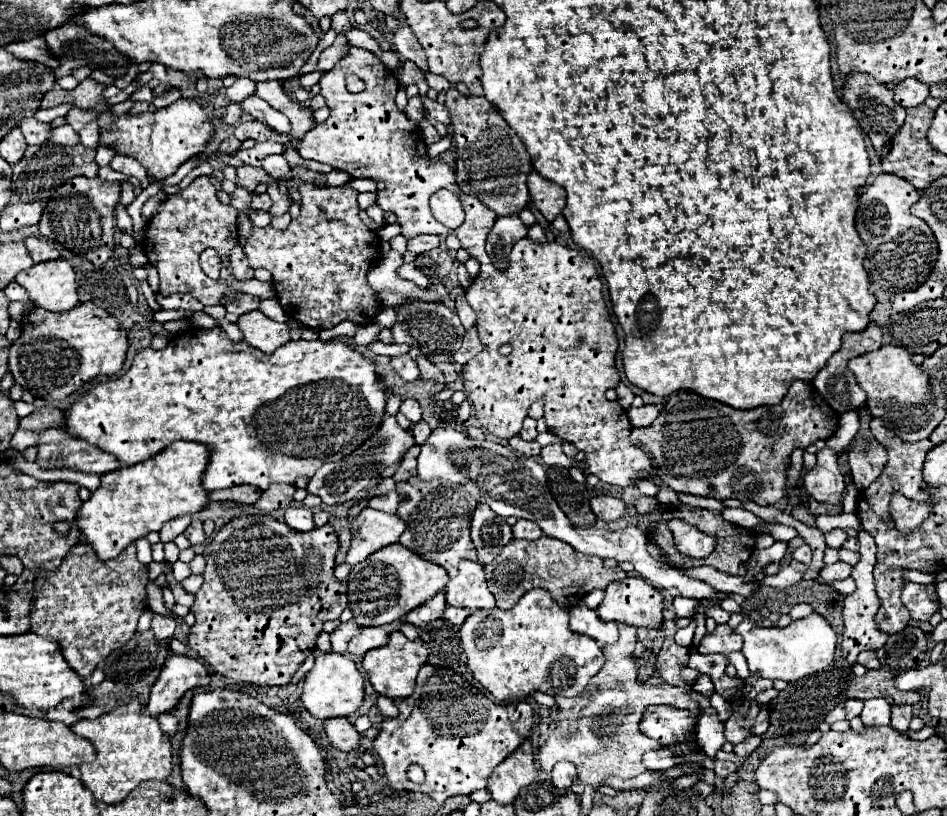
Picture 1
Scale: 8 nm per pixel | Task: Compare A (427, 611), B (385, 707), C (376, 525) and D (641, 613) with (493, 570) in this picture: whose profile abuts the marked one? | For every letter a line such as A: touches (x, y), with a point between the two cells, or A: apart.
A: apart
B: apart
C: apart
D: touches (615, 580)

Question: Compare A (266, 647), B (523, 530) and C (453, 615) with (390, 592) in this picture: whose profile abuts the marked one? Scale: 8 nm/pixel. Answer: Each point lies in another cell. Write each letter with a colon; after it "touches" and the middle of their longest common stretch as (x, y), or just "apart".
A: touches (346, 594)
B: apart
C: apart

